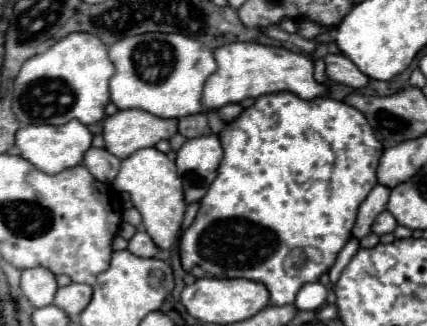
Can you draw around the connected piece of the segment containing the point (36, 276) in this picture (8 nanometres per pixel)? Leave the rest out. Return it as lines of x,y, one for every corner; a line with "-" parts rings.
29,268
21,276
21,290
31,300
35,308
43,308
53,304
53,296
57,292
57,276
49,268

